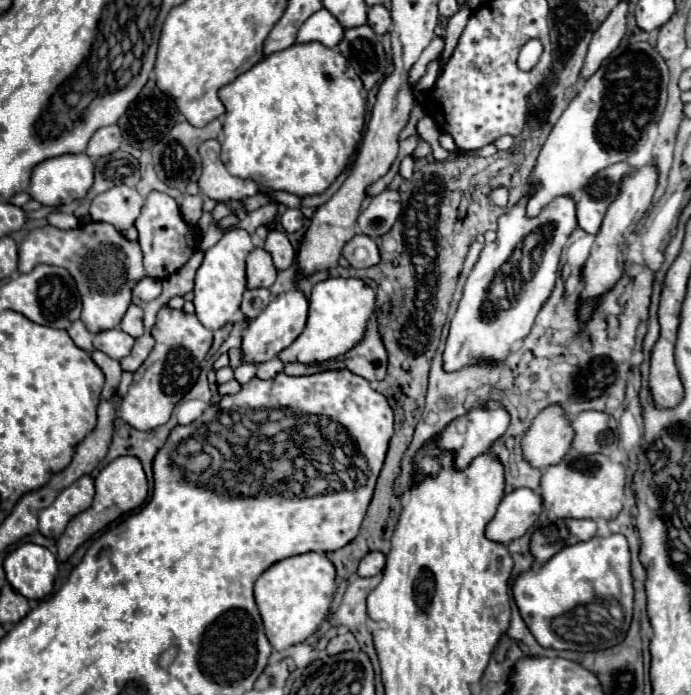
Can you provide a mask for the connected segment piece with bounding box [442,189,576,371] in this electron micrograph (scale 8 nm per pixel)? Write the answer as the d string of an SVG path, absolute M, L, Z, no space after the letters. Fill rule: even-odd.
M530 189L518 201L518 205L512 207L510 213L504 213L498 219L496 241L484 245L480 259L474 265L474 269L464 285L464 295L462 295L456 315L450 321L450 335L446 339L446 347L442 353L444 371L462 371L464 367L468 367L472 363L482 363L482 365L494 367L494 365L500 365L502 361L506 361L506 357L512 353L512 349L522 339L526 339L540 307L546 303L550 291L554 289L562 247L576 225L574 199L554 199L554 203L550 203L550 207L546 207L546 211L542 211L542 215L528 219L526 209L524 209L528 193L530 193Z

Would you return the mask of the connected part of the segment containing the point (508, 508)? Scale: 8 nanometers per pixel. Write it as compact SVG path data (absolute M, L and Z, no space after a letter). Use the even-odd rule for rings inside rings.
M514 489L512 493L504 495L504 499L498 505L498 511L494 515L494 519L486 525L486 537L494 543L502 543L502 545L510 545L514 539L520 539L538 519L538 515L542 513L542 499L538 493L534 493L532 489Z

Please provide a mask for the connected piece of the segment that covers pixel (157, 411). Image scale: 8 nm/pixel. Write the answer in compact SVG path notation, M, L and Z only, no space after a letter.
M162 307L152 327L152 335L156 339L156 345L148 359L134 373L134 381L120 405L120 417L140 431L150 431L168 423L174 405L196 383L202 361L212 345L212 331L202 327L196 315L186 315L180 309L172 311Z

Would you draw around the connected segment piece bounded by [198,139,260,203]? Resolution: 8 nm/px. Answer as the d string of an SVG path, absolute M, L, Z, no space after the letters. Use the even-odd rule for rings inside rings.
M216 139L206 141L200 147L200 155L202 155L202 175L198 179L198 185L206 197L218 203L230 203L258 195L260 187L256 181L238 179L226 171L224 163L220 161L220 143Z

